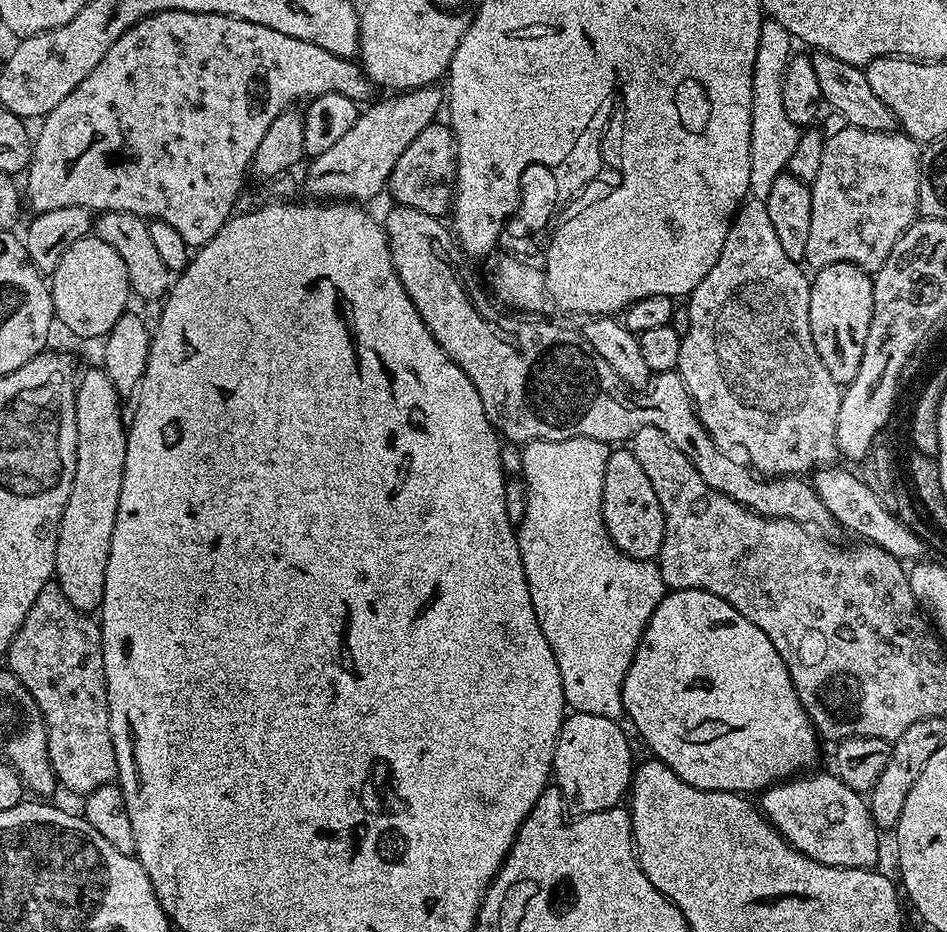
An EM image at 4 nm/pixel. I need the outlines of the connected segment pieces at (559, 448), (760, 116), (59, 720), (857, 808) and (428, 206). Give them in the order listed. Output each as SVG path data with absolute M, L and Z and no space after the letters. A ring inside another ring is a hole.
M575 436L569 440L532 440L529 444L523 445L521 452L524 453L520 456L520 468L524 471L524 517L518 520L518 539L534 614L538 618L538 626L542 626L542 634L558 662L558 674L562 678L565 705L572 712L598 714L602 718L619 721L625 715L622 702L624 679L630 670L634 654L638 650L642 634L646 630L654 610L666 595L666 585L660 573L660 565L655 559L622 554L622 550L618 550L618 546L614 546L614 542L606 530L602 514L602 478L606 474L609 451L609 445L605 441L585 436Z
M765 19L758 34L758 54L754 58L752 75L752 121L750 122L750 186L751 199L763 200L774 186L774 178L785 171L790 162L790 154L800 141L801 129L786 118L782 106L783 74L788 60L794 55L794 37L776 20Z
M54 582L45 584L34 598L34 606L26 614L18 634L8 647L7 667L30 690L34 702L44 715L44 725L48 727L48 757L56 775L59 787L69 788L84 798L98 790L103 784L116 780L116 759L114 742L110 738L110 714L108 713L108 687L104 677L104 655L100 641L99 623L91 615L70 606L66 594Z
M831 771L815 772L797 775L759 793L758 807L764 819L811 860L839 868L875 869L882 832L872 820L869 801L861 793L850 790ZM824 792L828 792L828 800L820 800Z
M434 122L402 150L398 162L394 162L394 170L388 175L386 188L389 193L392 191L397 205L440 218L451 209L455 175L456 139L447 123Z

